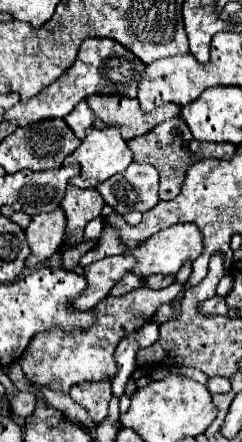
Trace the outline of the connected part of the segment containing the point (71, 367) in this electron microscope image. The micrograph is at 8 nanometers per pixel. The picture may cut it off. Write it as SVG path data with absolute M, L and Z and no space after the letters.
M170 284L168 288L162 290L150 290L148 286L142 286L120 298L108 296L104 298L104 302L94 306L98 318L90 330L80 330L72 334L60 330L48 330L36 334L28 344L28 350L24 350L24 354L20 356L20 366L24 370L24 376L32 384L42 384L62 394L70 394L70 388L82 384L84 380L86 382L112 380L118 372L114 350L120 344L120 340L130 334L136 334L150 320L148 316L156 312L160 304L172 302L180 290L182 284Z

